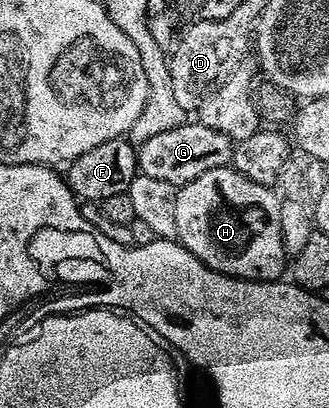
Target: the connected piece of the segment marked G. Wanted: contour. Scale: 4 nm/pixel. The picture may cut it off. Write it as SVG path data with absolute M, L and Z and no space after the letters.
M188 120L183 126L158 133L137 146L138 173L153 176L156 180L165 180L178 188L189 180L197 180L201 172L228 165L232 149L233 143L229 136L213 132L213 128L198 120Z

